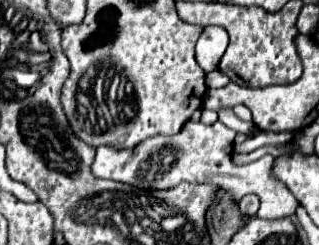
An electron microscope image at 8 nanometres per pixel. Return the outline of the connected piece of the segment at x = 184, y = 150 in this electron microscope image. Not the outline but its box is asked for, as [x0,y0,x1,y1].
[93,120,299,220]

